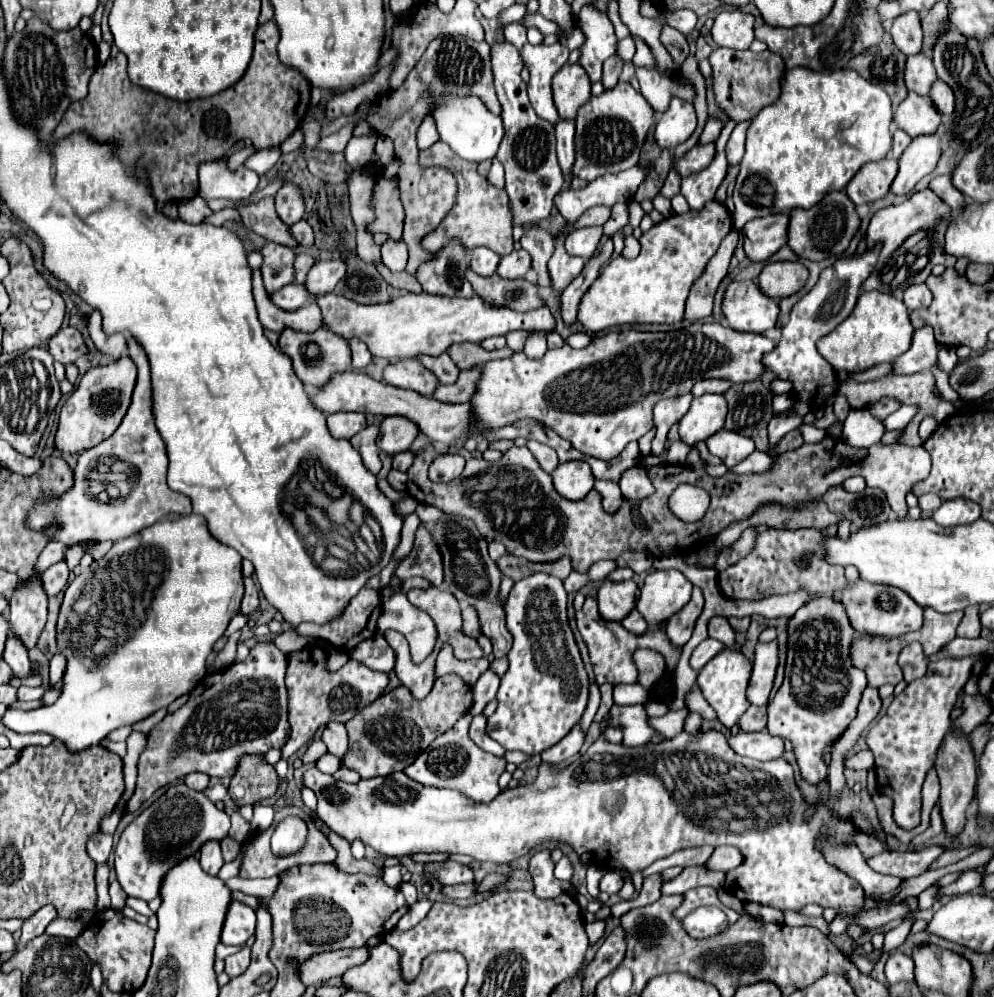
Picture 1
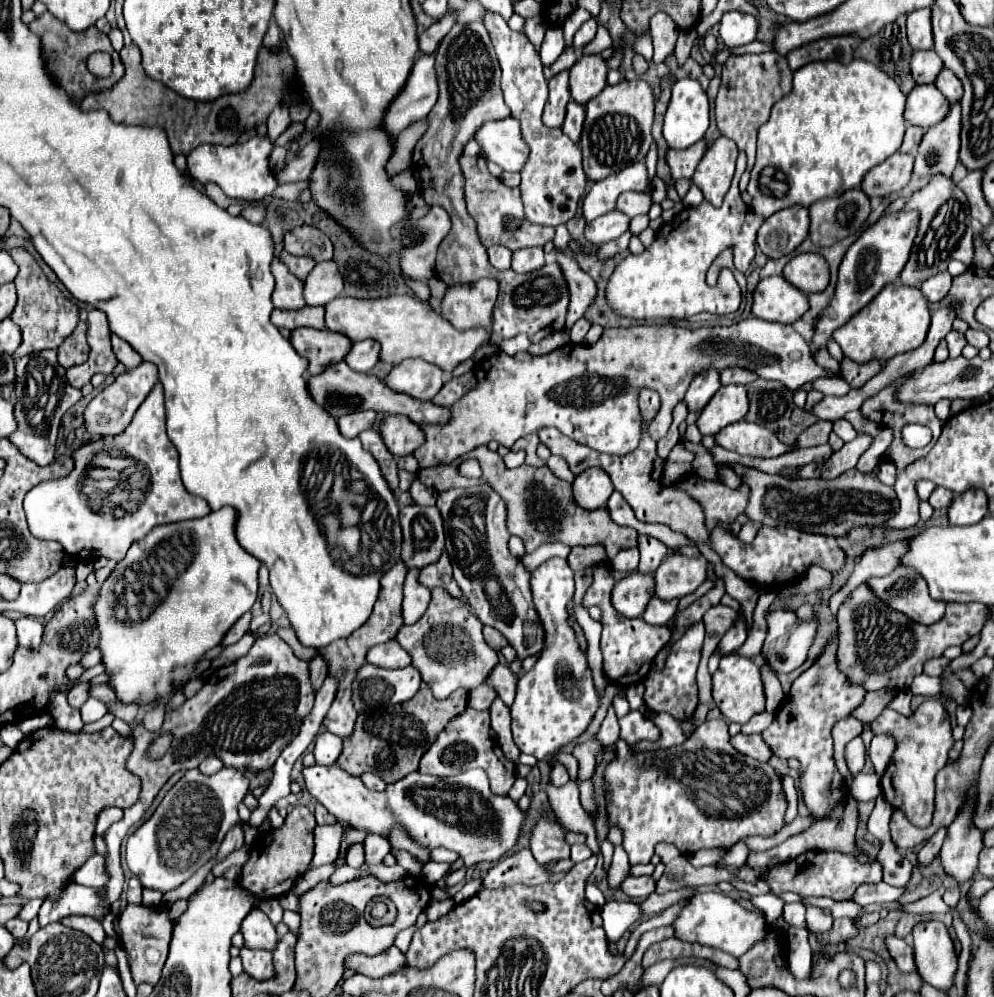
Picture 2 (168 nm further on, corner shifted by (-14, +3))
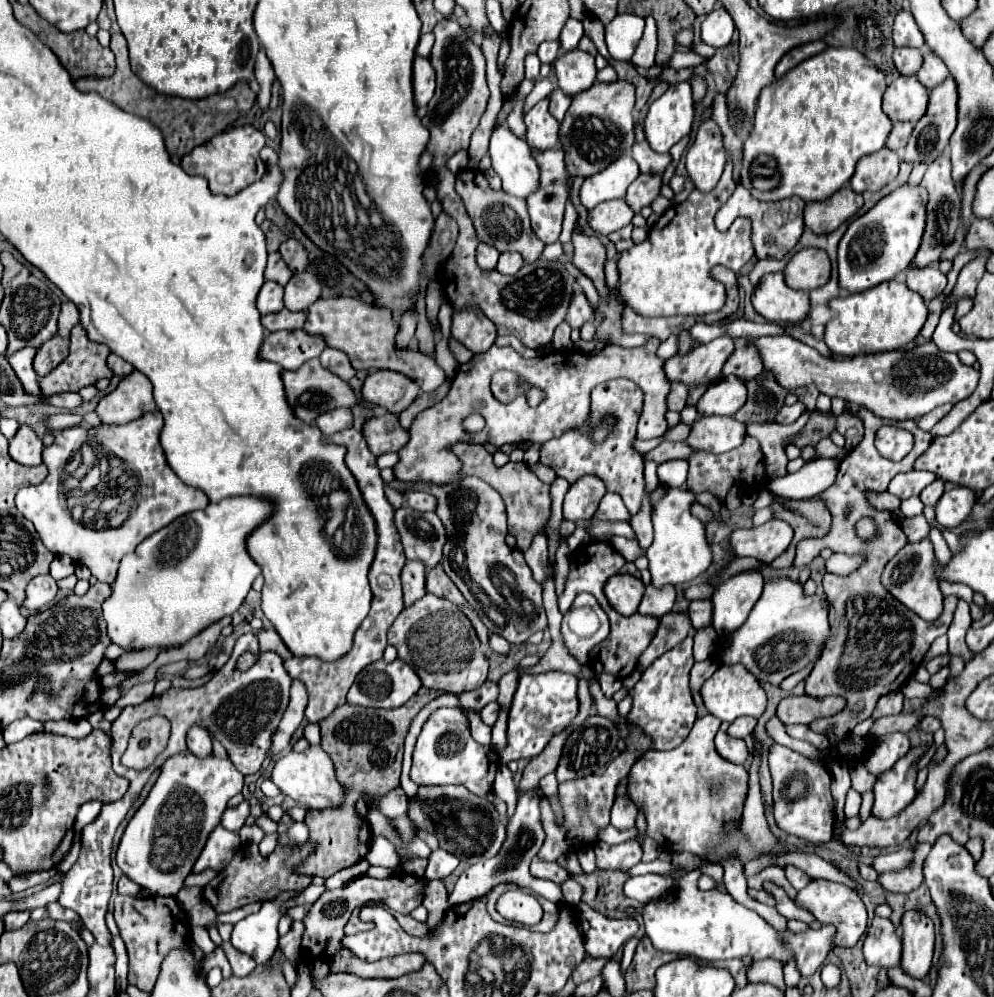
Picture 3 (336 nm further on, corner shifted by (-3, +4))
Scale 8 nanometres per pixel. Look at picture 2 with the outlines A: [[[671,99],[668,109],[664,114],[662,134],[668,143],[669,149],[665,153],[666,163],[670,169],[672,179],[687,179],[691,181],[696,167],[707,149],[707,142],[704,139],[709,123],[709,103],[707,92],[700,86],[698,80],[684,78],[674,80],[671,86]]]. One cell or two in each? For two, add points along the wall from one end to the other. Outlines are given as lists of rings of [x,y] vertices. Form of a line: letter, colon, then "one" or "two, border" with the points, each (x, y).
A: two, border (703, 139), (680, 150), (669, 148)

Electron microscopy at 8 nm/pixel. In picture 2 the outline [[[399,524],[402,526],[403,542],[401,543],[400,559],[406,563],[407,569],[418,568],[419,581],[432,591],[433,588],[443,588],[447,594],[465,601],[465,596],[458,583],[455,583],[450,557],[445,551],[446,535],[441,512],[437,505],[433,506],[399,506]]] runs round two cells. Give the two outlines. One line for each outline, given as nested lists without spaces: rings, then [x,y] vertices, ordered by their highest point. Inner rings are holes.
[[[399,506],[403,542],[400,559],[407,569],[434,564],[445,551],[446,535],[441,512],[433,506]]]
[[[444,551],[434,564],[420,569],[419,581],[431,591],[433,588],[443,588],[450,596],[465,601],[465,596],[458,587],[458,583],[455,583],[452,573],[450,557]]]

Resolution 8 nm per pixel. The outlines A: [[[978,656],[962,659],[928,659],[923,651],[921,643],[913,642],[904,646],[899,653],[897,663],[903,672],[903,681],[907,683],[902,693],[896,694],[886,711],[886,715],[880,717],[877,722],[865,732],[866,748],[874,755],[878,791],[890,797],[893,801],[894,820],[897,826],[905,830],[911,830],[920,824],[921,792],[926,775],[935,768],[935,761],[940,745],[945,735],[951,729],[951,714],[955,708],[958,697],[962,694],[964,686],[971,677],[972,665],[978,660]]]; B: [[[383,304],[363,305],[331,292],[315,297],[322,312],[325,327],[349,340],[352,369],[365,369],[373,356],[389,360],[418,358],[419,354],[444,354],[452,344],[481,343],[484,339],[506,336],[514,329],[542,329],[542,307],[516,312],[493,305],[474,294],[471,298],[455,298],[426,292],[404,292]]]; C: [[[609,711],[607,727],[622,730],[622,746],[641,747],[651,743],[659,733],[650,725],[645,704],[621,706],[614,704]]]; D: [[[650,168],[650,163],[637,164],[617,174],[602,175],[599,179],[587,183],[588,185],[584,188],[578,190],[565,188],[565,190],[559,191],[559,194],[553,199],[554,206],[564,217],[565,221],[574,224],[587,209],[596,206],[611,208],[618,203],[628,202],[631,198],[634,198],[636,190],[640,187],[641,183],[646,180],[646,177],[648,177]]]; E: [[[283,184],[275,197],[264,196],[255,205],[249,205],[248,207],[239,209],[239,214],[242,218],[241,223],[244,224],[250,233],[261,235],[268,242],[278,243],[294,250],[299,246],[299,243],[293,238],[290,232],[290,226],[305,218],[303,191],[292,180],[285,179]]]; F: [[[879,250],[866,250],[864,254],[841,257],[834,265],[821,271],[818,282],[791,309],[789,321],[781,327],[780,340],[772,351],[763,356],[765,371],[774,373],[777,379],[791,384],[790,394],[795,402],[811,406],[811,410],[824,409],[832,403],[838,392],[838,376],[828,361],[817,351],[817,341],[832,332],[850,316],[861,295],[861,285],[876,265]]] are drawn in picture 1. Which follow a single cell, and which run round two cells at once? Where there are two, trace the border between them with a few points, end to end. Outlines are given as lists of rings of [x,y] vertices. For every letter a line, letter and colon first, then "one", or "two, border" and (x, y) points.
A: two, border (931, 659), (927, 664), (926, 672), (912, 679), (907, 684)
B: two, border (349, 340), (353, 337), (359, 338), (373, 355)
C: one
D: one
E: two, border (275, 197), (274, 210), (277, 216), (289, 226)
F: one

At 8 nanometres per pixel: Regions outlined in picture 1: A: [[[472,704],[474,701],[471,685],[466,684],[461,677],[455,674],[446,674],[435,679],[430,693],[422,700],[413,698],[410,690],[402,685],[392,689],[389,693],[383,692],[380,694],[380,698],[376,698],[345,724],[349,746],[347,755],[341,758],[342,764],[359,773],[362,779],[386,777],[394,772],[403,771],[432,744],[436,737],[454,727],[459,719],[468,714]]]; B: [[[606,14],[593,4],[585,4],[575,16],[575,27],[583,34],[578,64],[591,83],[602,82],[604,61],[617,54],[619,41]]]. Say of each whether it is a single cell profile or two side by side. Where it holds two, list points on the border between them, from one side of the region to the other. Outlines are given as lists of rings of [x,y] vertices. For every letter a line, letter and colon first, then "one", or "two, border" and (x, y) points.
A: one
B: one

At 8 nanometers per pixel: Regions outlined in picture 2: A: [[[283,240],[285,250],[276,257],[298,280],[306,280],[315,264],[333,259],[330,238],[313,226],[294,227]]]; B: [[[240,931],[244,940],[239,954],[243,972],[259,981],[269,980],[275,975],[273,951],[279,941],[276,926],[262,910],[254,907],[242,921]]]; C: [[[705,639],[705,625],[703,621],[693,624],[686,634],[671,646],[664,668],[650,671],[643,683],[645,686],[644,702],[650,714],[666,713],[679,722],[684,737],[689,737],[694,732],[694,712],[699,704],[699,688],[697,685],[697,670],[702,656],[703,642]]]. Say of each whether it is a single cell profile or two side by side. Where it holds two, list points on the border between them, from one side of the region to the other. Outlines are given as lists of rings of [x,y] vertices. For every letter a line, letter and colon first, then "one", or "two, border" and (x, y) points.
A: two, border (284, 250), (298, 256), (309, 256), (317, 262)
B: two, border (244, 947), (265, 949), (272, 953)
C: one

